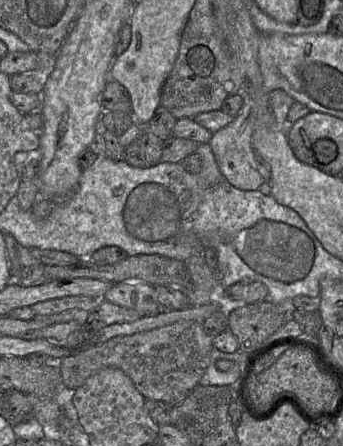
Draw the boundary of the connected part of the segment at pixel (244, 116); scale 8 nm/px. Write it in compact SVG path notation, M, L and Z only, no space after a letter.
M243 96L243 106L234 120L216 133L209 145L225 181L242 191L256 191L264 180L255 168L253 159L252 134L257 120L257 105L249 96Z

